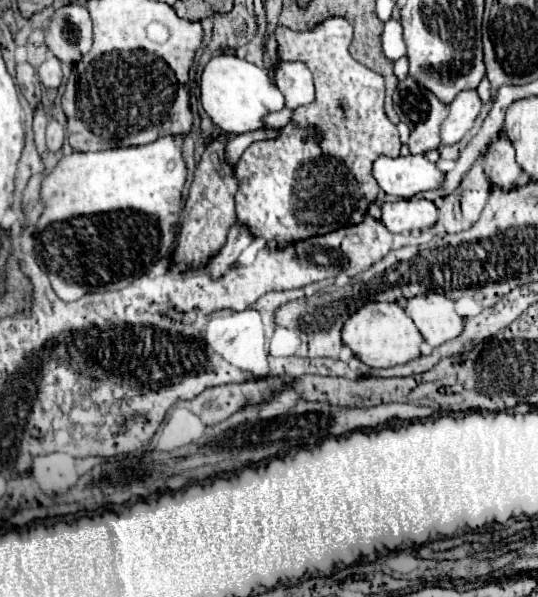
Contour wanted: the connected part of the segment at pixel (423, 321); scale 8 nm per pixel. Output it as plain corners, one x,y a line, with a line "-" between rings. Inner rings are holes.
424,294
408,300
408,316
414,320
430,346
442,346
464,330
464,318
456,314
454,302
440,294

